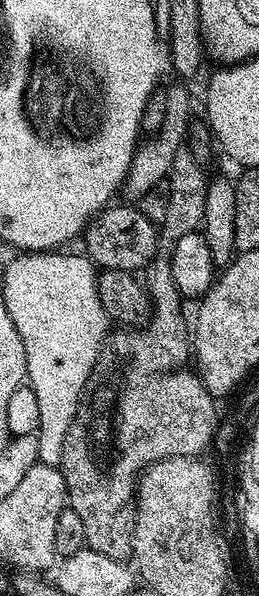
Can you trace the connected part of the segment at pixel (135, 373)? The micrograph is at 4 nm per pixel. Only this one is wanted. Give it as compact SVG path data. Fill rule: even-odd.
M163 254L156 255L147 265L145 275L145 287L152 307L149 319L142 326L115 330L119 332L112 331L108 335L91 377L83 387L79 409L69 426L69 434L65 434L61 465L69 508L81 520L86 547L120 561L132 551L136 484L144 469L170 456L198 457L207 444L213 421L212 411L217 406L198 375L179 368L183 359L189 356L189 332L183 329L183 316L179 313L181 297L173 282L170 259Z

